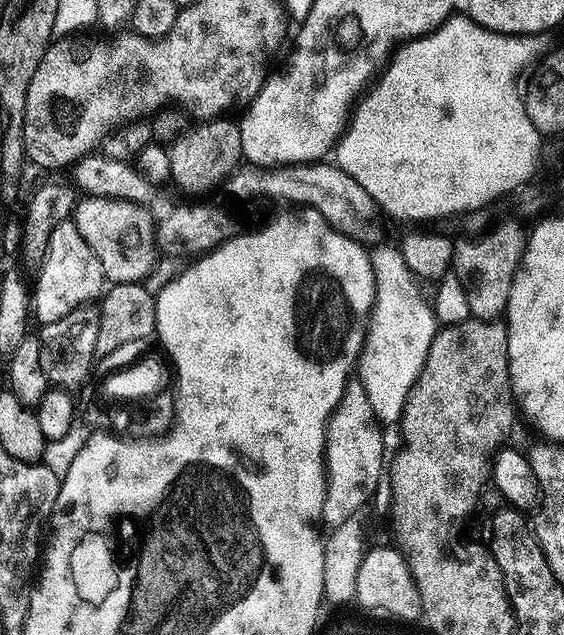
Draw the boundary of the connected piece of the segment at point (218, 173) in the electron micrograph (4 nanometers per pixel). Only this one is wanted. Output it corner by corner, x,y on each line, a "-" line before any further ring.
220,115
200,120
199,125
192,124
184,129
180,137
169,145
169,163
171,164
172,182
176,181
183,189
209,189
213,185
224,182
244,160
241,147
241,131
238,120
230,116

